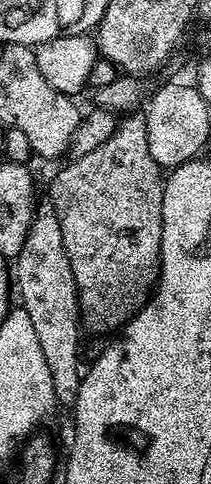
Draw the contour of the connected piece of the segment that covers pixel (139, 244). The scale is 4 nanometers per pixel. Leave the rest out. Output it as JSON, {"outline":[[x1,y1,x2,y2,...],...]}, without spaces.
{"outline":[[127,114,118,121,112,137,85,157,67,162,51,180,49,201,56,211,64,239,65,254,78,292,79,310,84,325,104,324,111,328,122,325,125,316,119,311,134,294,147,271,159,262,159,247,163,233,164,173,149,154,149,134,146,115]]}

